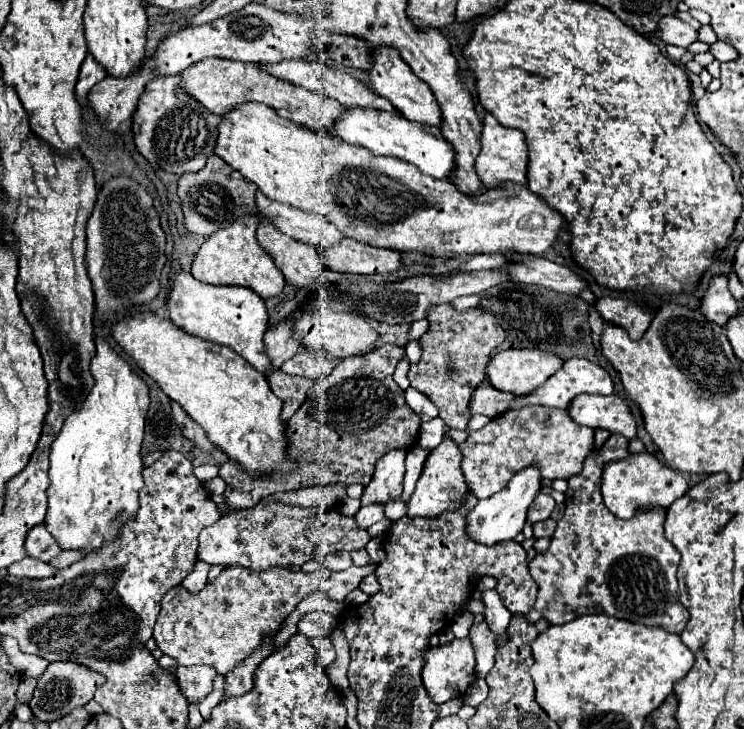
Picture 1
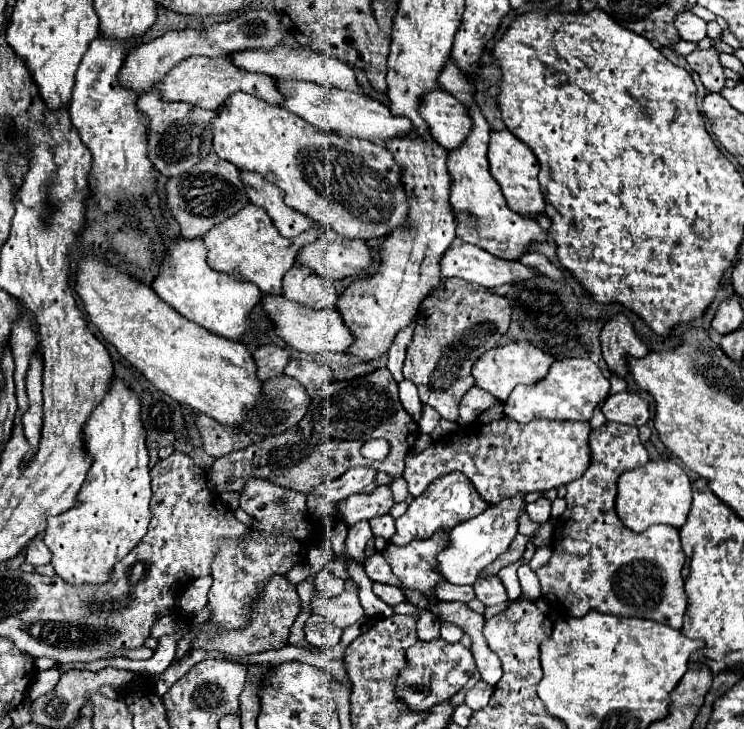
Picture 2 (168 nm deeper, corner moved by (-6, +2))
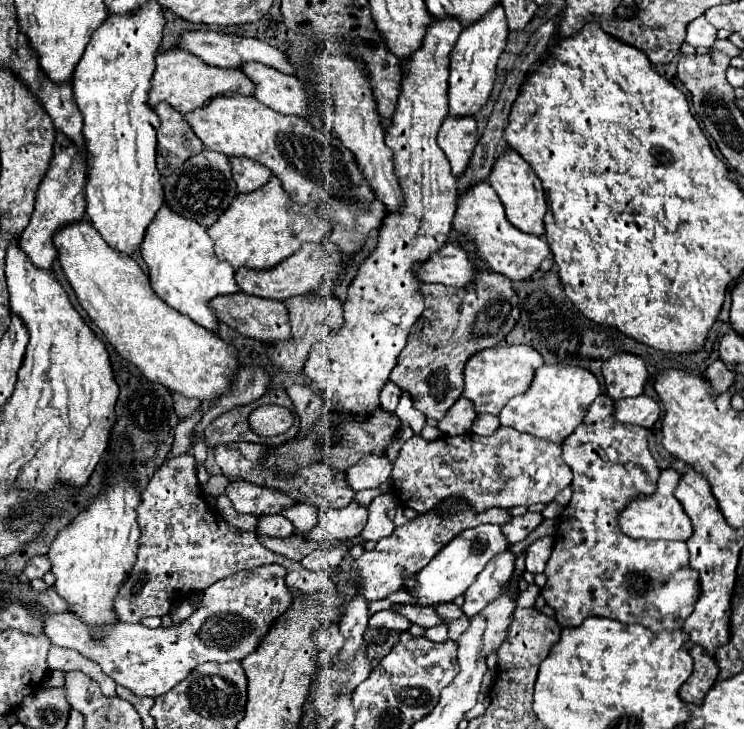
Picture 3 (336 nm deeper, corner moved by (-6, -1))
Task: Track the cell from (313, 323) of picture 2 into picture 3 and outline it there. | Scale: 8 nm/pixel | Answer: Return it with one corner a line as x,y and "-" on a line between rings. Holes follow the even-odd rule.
236,292
236,294
226,294
226,296
216,296
214,300
210,300
208,306
214,310
214,314
220,322
228,324
230,328
238,330
240,334
244,334
248,338
256,338
262,342
288,338
288,310
278,300

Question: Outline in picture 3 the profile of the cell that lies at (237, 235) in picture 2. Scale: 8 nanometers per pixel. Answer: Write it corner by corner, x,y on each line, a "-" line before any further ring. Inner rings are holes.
272,176
270,182
256,192
238,194
216,224
208,228
218,260
232,264
236,270
242,266
266,270
292,256
304,242
322,242
332,224
316,214
316,206
318,204
292,204
276,176

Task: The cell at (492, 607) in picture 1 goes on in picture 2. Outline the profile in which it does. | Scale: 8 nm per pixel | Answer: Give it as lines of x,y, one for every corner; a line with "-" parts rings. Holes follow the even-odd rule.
496,575
486,577
486,579
478,579
474,583
474,591
476,591
476,599
480,599
484,605
502,605
502,603
508,603
506,589
504,589
502,581

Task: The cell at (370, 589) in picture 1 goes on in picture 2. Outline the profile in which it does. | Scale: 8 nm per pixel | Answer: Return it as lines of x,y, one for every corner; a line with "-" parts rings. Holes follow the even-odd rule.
374,583
372,591
374,591
374,593
376,593
384,603
388,603
388,605
394,605
394,603
402,603
402,601
406,601
404,595
402,595
402,591
400,591
398,587
394,587
394,585

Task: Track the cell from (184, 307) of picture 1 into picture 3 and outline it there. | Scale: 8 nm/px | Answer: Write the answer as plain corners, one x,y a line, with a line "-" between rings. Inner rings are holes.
162,204
154,216
154,222
146,230
140,252
148,266
150,284
158,298
162,298
174,310
190,316
196,324
216,330
218,320
208,308
208,302
218,294
234,294
240,288
234,280
234,268
228,262
220,262
216,258
206,230
208,228
196,220
178,216
168,204

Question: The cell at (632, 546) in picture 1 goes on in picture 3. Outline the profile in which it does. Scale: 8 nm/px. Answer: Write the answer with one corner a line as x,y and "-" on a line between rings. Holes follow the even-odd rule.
600,394
598,400
594,400
594,404
590,406
584,422
576,428
576,432
572,436
568,436
562,444
562,458
564,462
570,466
574,478
572,478
572,500
568,506
564,506
560,518
558,518
558,530
554,534
554,550
552,550
552,556
550,560
546,562
546,586
542,588
542,598
546,600
548,606
554,608
556,612
556,622
562,626
562,628
578,628
586,618
590,616
604,616
604,618
612,618
612,620
618,620
618,622
630,622
630,624
642,624
654,632
660,632
660,630
680,630
686,616
694,610
694,604
700,596
700,582
698,582
698,572
692,570
688,566
688,548
686,544
682,542
656,542
656,540
634,540
634,538
628,538
620,526
618,526
618,516
616,514
622,514
622,510
632,502
636,500
638,496
650,496
656,492
656,482
658,482
658,476
660,476
660,468
656,464
656,460
652,458
650,450
648,450
648,432
646,428
640,428
640,426
634,426
634,424
620,424
614,416
614,400
610,400
606,394

